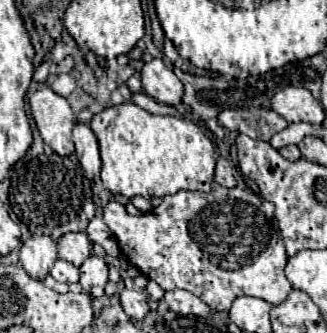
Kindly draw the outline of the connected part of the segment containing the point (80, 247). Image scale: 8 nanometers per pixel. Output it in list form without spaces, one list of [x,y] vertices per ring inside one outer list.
[[[71,232],[65,234],[59,242],[59,258],[81,266],[89,256],[91,256],[91,240],[87,238],[87,232]]]

